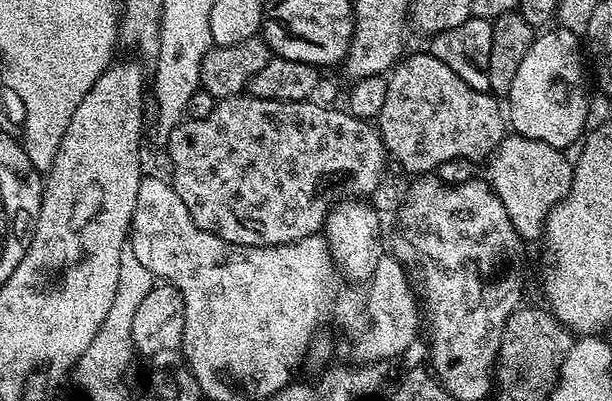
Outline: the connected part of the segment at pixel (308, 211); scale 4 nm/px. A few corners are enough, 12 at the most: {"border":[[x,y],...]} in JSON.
{"border":[[248,94],[168,133],[200,228],[274,248],[380,186],[380,131]]}

